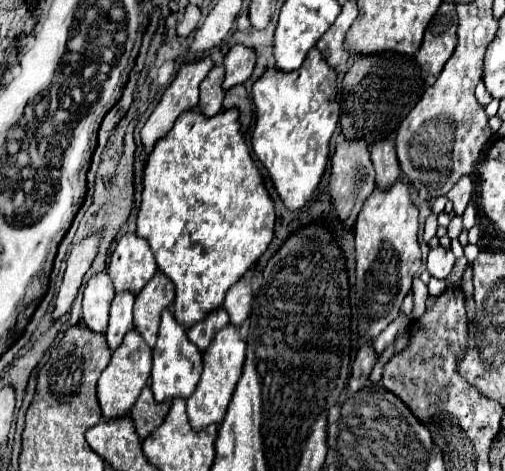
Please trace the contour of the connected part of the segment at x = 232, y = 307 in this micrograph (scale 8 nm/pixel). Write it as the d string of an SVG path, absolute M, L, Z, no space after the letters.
M248 271L236 285L232 285L226 293L224 299L224 309L230 315L230 323L234 325L242 325L242 321L248 317L250 313L250 303L252 303L252 287L250 287L250 277L252 273Z

